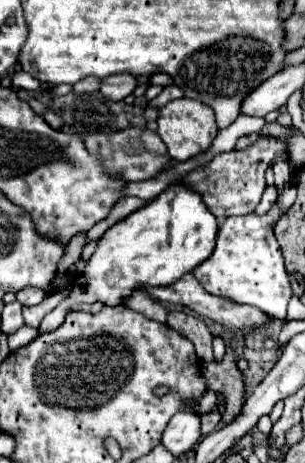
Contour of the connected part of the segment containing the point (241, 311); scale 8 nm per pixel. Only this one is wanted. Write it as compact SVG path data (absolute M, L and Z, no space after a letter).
M187 273L183 275L181 279L177 279L175 285L169 285L169 287L145 287L145 291L161 301L161 303L173 303L173 305L185 305L189 309L193 309L197 315L203 315L203 317L209 317L229 329L241 329L241 331L247 331L251 327L261 327L263 321L265 321L265 313L261 313L257 307L251 307L251 305L241 305L241 303L233 303L231 299L221 299L219 295L209 295L209 291L205 291L201 287L201 283L197 283L197 279L193 277L193 273Z

